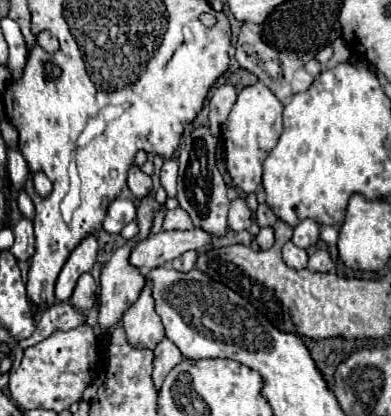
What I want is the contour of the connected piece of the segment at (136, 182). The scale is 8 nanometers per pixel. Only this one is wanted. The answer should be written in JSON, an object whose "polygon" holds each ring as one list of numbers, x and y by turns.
{"polygon":[[133,166,129,170,129,190,131,194,135,194,137,198,145,198,153,192,153,180,151,176,147,176,145,172,141,172,137,166]]}

